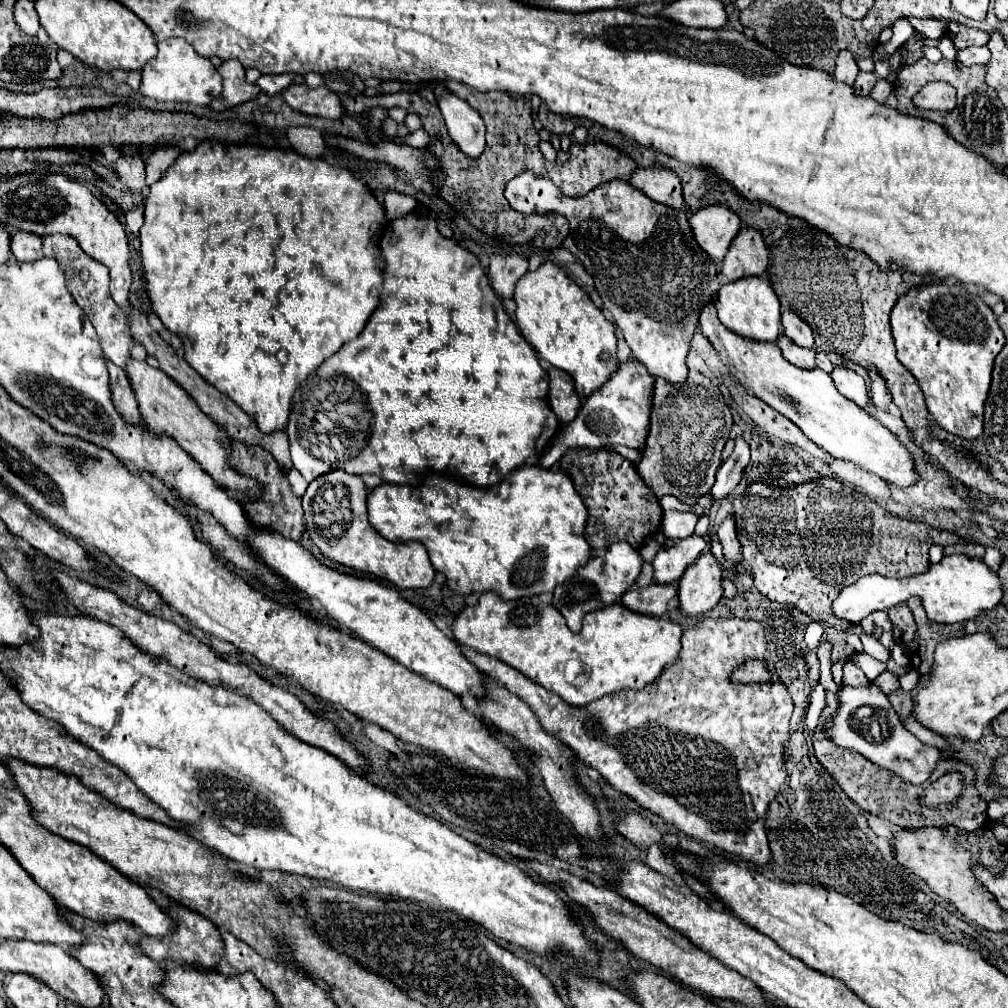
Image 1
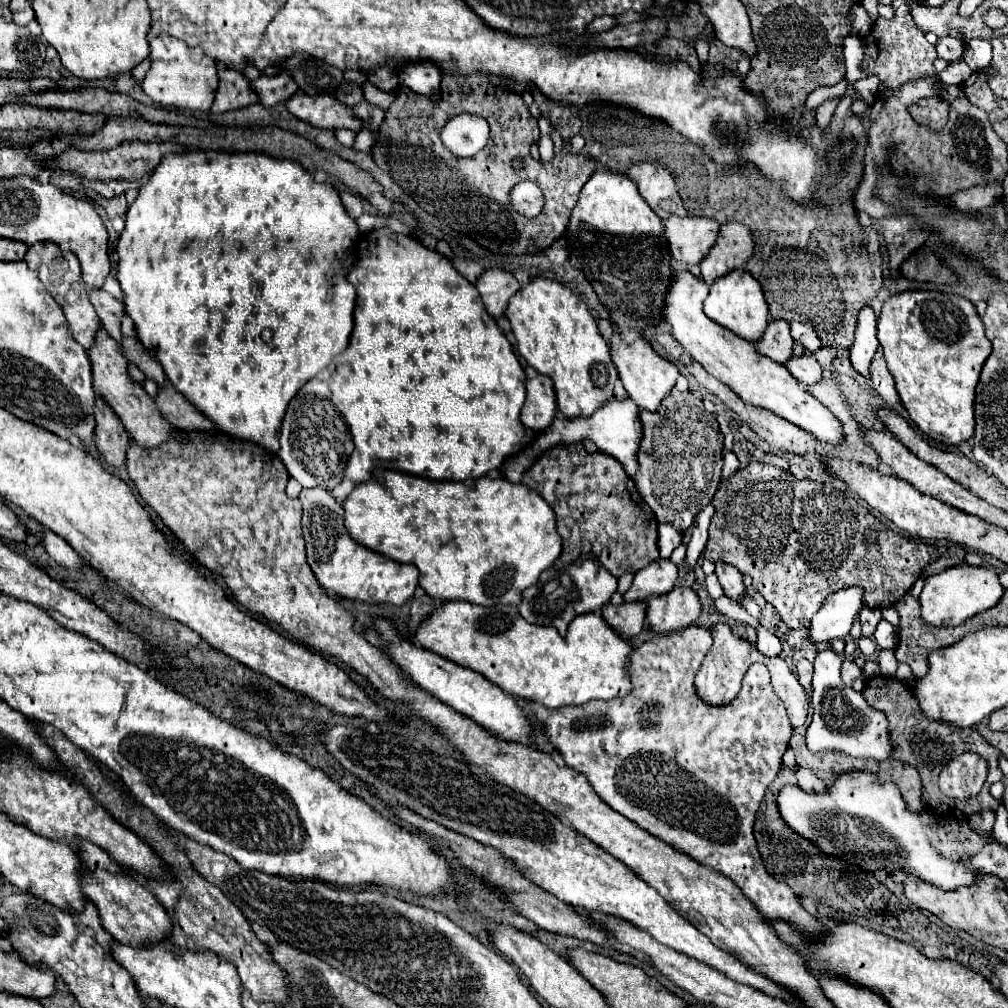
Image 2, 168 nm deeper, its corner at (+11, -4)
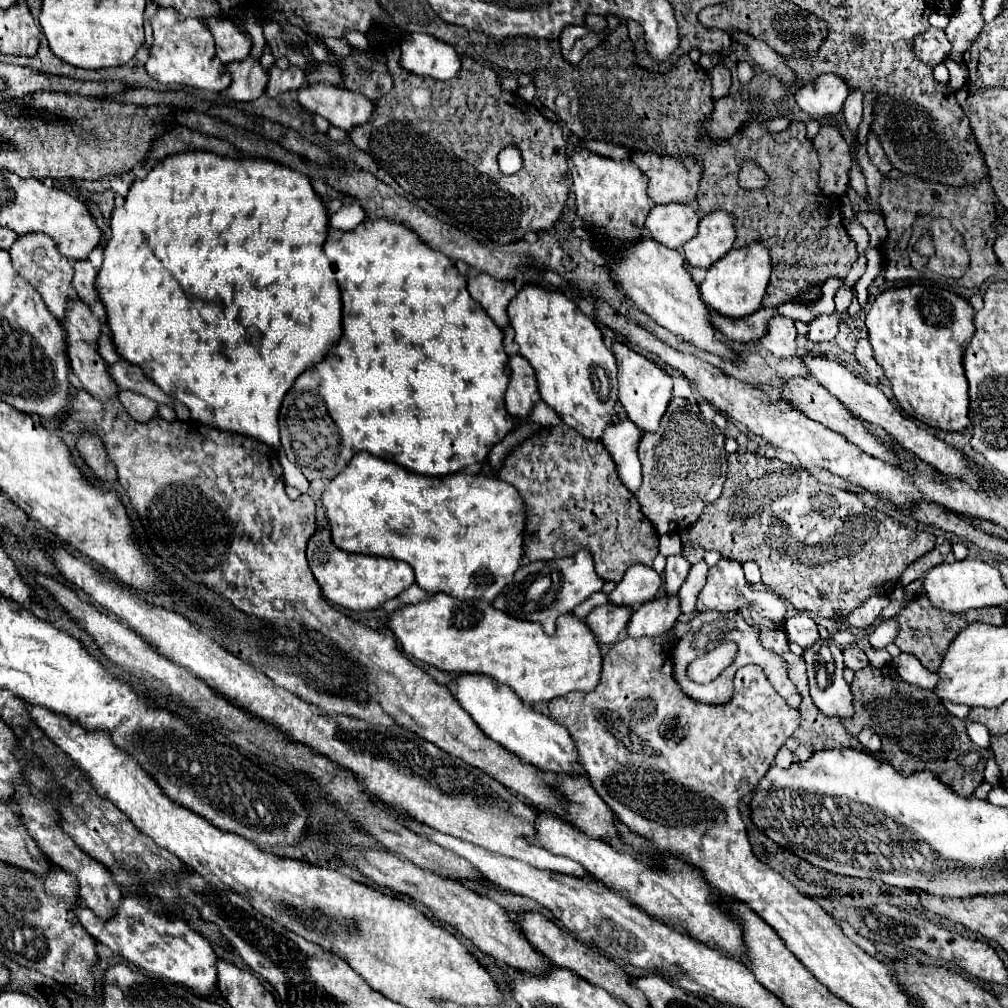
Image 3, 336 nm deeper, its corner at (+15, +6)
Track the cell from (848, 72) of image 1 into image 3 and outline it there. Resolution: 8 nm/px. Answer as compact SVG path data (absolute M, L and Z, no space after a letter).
M822 126L820 132L812 138L812 144L820 160L820 190L824 194L844 196L852 168L850 146L834 126Z

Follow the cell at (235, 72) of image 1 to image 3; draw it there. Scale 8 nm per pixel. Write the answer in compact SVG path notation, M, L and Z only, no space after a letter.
M246 58L240 62L230 62L228 72L232 76L232 84L226 90L222 90L222 96L228 96L240 102L248 102L264 94L268 76L258 60Z

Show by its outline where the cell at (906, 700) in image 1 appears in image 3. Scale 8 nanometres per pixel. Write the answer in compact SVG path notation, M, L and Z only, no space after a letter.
M886 664L882 668L866 666L856 670L852 694L856 718L852 718L852 722L844 722L852 736L866 726L872 728L882 738L882 752L886 754L888 762L900 770L900 774L910 776L914 772L928 770L956 790L958 796L972 798L976 786L984 782L982 772L946 772L946 758L956 758L966 750L974 750L976 744L968 738L962 720L946 712L946 706L934 696L932 690L924 690L900 680L894 664Z

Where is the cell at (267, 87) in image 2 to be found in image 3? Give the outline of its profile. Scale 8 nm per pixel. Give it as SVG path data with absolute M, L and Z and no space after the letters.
M272 66L268 70L268 86L266 86L266 94L268 96L278 96L290 90L298 90L304 86L304 72L298 66L290 66L288 70L280 70L278 66Z

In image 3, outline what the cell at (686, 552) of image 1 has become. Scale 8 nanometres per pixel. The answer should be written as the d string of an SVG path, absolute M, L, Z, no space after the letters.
M634 564L632 568L626 570L622 582L614 588L608 600L618 606L634 608L640 606L642 602L648 602L650 598L656 598L660 586L662 586L662 576L652 566Z

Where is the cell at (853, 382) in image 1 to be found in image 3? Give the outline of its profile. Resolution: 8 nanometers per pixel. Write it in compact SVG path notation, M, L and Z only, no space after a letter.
M776 316L768 326L768 334L760 340L760 344L770 350L778 358L796 356L796 328L790 318Z

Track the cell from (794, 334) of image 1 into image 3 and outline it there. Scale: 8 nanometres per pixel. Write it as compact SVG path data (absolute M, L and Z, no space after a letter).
M822 314L818 318L814 318L812 322L808 322L808 338L812 342L828 342L838 334L838 322L840 322L840 314Z

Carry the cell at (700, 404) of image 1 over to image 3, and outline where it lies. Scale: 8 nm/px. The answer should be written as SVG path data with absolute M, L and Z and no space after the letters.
M686 398L670 400L658 430L642 434L638 456L644 480L636 498L658 534L684 532L700 518L704 506L720 496L728 468L724 434L714 422L702 416L698 404L690 404Z

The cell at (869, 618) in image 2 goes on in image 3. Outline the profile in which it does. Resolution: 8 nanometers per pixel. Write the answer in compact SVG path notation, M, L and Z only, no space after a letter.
M872 596L868 598L860 608L856 608L848 618L846 622L850 626L856 626L860 630L866 630L882 612L882 608L886 608L890 604L890 600L886 596Z

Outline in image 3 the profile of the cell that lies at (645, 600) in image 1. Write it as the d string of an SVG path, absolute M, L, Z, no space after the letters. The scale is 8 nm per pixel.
M606 602L602 606L596 606L586 616L586 624L594 630L594 636L598 638L600 644L614 644L626 630L626 624L630 622L632 614L634 614L632 608Z

